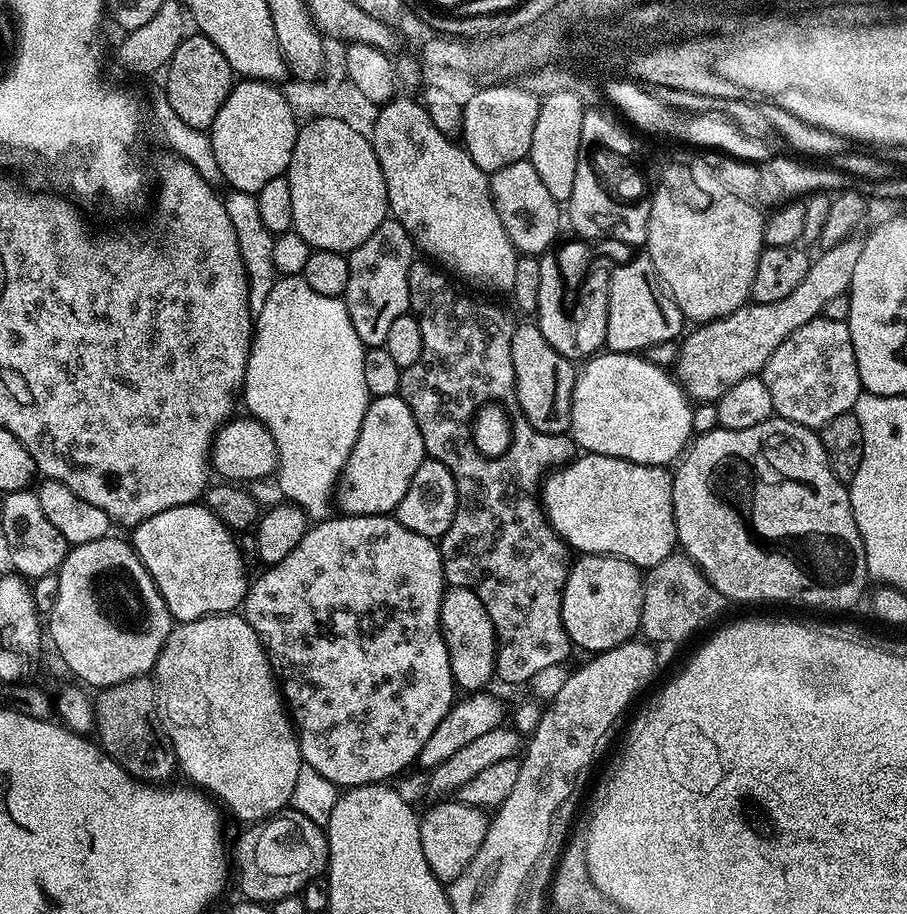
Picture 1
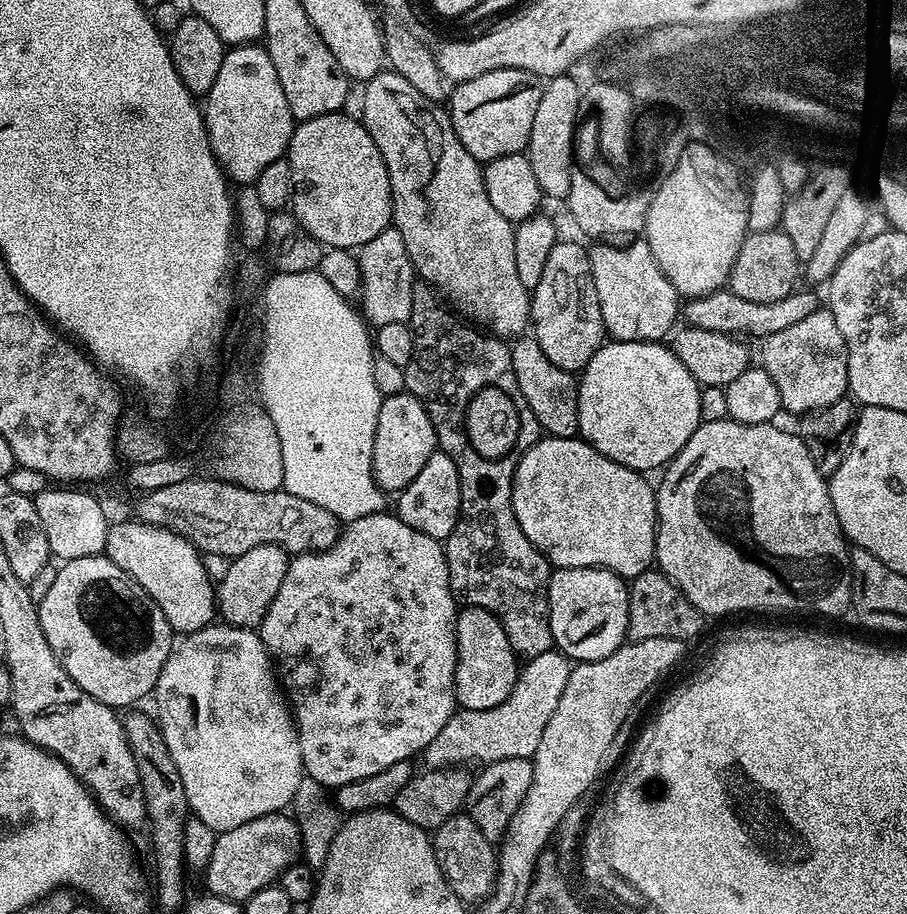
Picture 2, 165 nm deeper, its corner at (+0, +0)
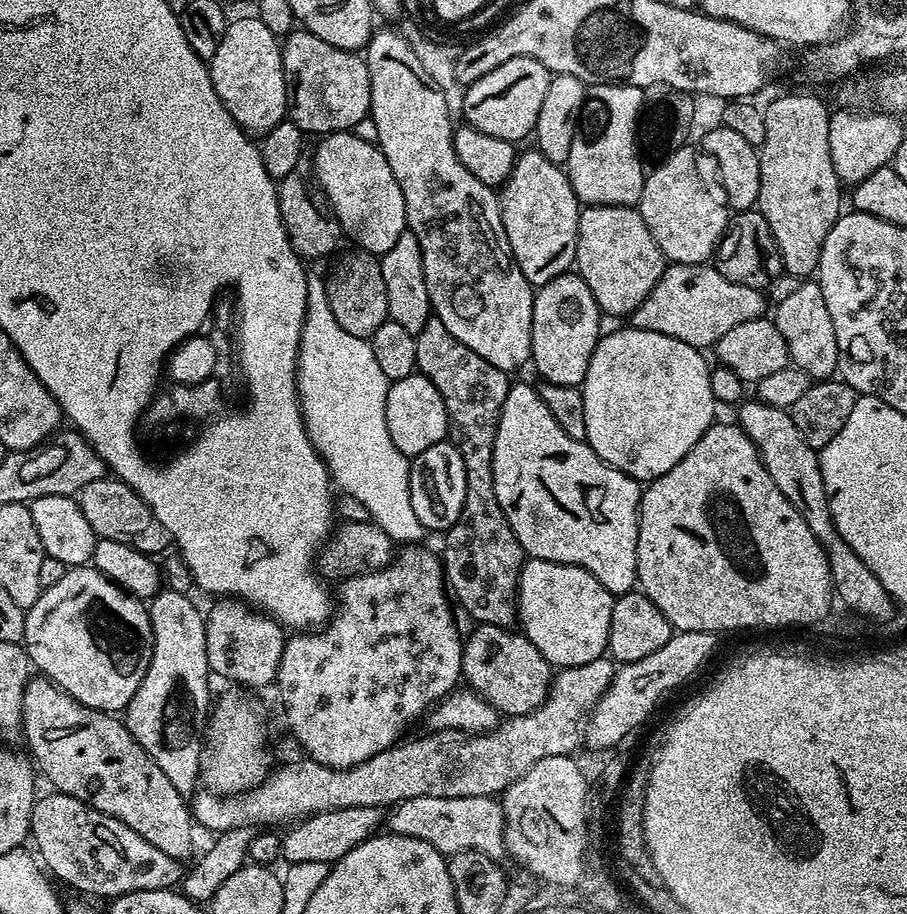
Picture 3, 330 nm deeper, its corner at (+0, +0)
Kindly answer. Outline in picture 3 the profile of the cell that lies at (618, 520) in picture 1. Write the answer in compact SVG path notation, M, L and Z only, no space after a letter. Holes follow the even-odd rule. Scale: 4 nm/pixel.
M513 383L509 387L492 445L494 494L498 494L498 506L502 506L502 514L506 514L506 522L510 522L510 530L514 530L514 538L518 538L525 554L534 560L585 568L610 593L633 591L638 584L641 485L598 458L587 442L570 438L570 434L554 422L554 414L550 414L542 402L539 391L528 384Z

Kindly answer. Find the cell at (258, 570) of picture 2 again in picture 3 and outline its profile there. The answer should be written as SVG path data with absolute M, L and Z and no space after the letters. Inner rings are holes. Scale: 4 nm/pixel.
M220 598L212 609L207 609L206 658L209 673L233 680L233 685L248 690L271 685L282 662L282 650L286 639L285 629L274 617L254 608L239 598Z

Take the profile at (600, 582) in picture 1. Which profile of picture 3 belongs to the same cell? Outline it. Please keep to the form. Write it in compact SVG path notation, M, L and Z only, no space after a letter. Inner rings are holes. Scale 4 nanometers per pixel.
M525 559L516 591L522 634L557 669L582 666L605 655L614 596L585 568L549 560Z

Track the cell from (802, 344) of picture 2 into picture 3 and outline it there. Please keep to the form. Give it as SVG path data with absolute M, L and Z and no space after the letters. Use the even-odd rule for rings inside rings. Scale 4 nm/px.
M800 283L794 294L789 294L775 307L774 323L778 326L782 338L786 338L791 363L803 370L813 381L835 377L840 362L838 338L834 338L834 322L830 322L830 310L826 310L826 298L822 298L819 283Z

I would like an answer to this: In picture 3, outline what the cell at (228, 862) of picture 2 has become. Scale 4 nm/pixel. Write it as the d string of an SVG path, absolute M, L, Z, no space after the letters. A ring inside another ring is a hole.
M53 791L51 795L41 795L35 806L32 807L30 836L33 841L36 839L34 848L43 867L57 881L60 879L62 883L69 884L70 887L77 888L80 892L85 892L85 894L80 894L88 898L96 898L92 896L115 898L127 892L175 889L179 885L182 879L181 861L164 854L162 850L158 850L157 846L152 846L143 836L132 830L130 826L124 825L118 818L100 813L91 805L60 791Z

